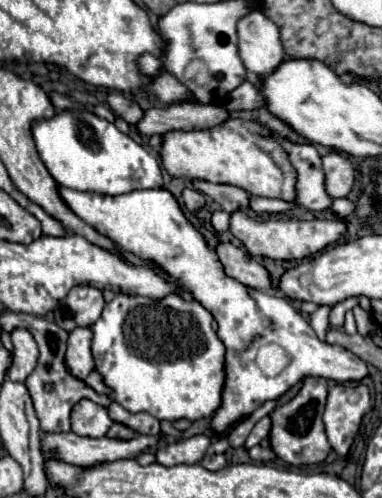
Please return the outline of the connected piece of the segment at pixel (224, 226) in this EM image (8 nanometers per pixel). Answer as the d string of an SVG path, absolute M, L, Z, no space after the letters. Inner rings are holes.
M214 211L210 223L212 223L212 227L214 227L218 233L224 233L224 231L228 231L228 227L230 227L230 213L226 213L226 211Z

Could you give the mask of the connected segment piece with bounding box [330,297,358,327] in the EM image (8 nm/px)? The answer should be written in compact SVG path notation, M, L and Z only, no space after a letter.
M350 297L350 299L346 299L346 301L336 303L336 305L332 307L332 311L330 311L330 325L332 325L332 327L342 327L342 325L344 325L344 313L350 311L356 303L358 303L356 297Z

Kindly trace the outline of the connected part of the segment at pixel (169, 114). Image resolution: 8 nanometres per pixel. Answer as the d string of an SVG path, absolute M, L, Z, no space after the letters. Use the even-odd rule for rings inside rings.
M190 101L172 103L170 107L152 107L144 113L144 121L138 123L138 131L144 137L168 131L206 131L230 119L230 113L220 105L194 105Z

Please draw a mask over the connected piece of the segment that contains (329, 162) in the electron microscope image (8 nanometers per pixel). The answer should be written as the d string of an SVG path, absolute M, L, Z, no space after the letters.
M328 153L322 157L322 167L326 173L326 193L336 197L346 197L354 185L354 167L348 159L344 159L338 153Z

